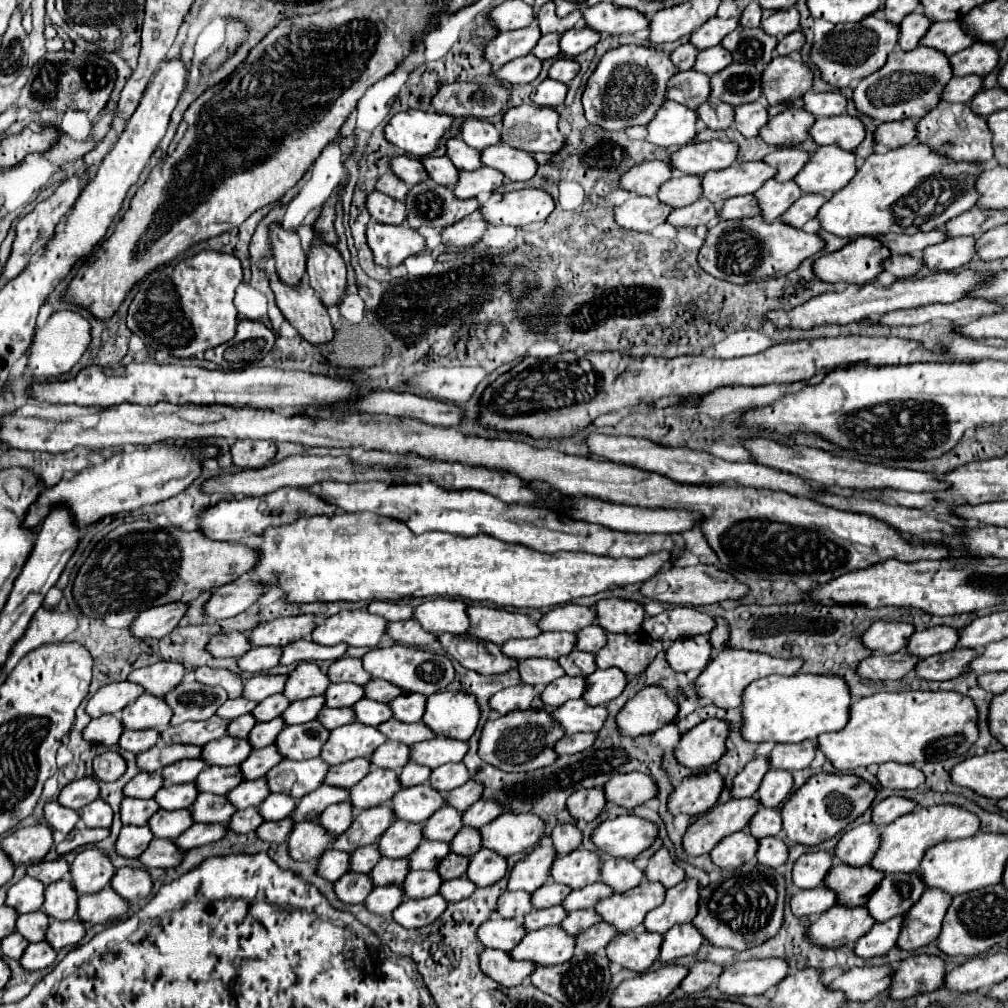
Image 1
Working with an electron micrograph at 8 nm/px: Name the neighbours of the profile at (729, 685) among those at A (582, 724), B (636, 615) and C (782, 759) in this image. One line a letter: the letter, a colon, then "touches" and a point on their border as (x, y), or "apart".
A: apart
B: apart
C: apart

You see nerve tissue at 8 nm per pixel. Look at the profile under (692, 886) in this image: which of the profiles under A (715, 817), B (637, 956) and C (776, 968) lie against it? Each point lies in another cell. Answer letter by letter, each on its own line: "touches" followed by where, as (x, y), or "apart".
A: apart
B: touches (654, 933)
C: apart

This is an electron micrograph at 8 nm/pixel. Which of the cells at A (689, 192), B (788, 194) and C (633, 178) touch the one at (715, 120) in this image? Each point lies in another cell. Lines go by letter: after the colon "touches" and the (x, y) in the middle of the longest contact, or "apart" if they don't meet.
A: apart
B: apart
C: apart

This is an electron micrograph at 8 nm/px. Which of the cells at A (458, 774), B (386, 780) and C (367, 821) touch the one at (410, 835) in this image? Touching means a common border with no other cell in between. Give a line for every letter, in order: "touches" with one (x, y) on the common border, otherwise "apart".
A: apart
B: apart
C: touches (386, 830)

